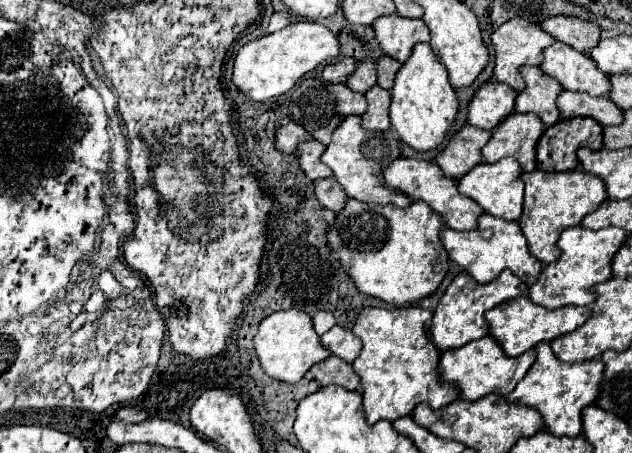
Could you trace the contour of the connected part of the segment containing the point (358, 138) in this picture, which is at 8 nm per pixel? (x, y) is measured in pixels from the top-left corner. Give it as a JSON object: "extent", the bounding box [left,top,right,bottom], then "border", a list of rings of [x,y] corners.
{"extent":[322,116,412,206],"border":[[[348,116],[332,136],[330,146],[322,154],[322,162],[332,168],[334,178],[342,184],[346,194],[360,202],[376,202],[376,204],[396,204],[396,206],[410,206],[412,198],[400,194],[398,190],[386,188],[382,178],[382,168],[388,168],[396,158],[400,158],[400,138],[394,130],[378,132],[366,130],[360,124],[360,116]]]}

